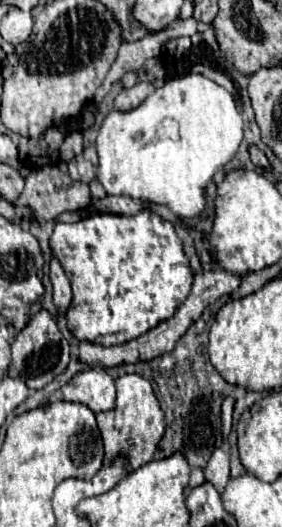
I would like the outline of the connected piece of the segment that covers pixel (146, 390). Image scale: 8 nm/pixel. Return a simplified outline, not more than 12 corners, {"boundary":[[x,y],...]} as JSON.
{"boundary":[[123,375],[97,415],[105,459],[149,463],[167,423],[151,383]]}

